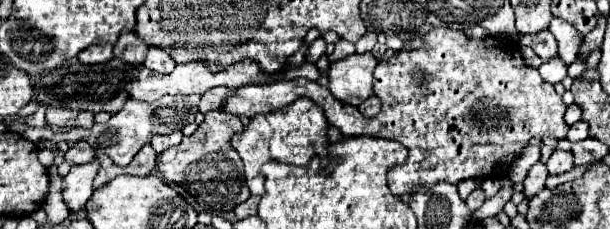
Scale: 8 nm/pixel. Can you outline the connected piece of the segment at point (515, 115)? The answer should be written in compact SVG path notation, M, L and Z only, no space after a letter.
M433 28L433 30L425 36L425 44L423 44L423 48L419 48L419 50L411 50L411 52L401 50L401 52L399 52L397 56L393 56L391 60L387 60L387 62L379 62L377 64L377 68L374 70L374 93L376 96L379 96L383 108L381 108L381 112L379 112L377 116L373 116L373 118L363 116L355 106L347 106L347 104L339 102L339 100L337 100L327 88L323 88L323 86L319 86L317 82L311 82L311 80L307 80L307 78L281 80L281 82L275 82L275 84L269 84L269 86L257 86L257 84L239 86L239 88L233 90L233 94L229 94L229 96L225 98L223 110L225 110L225 112L231 112L231 114L235 114L235 116L249 116L249 118L251 118L251 116L255 116L255 114L267 114L267 112L279 110L279 108L291 104L293 100L297 100L299 96L305 96L305 98L311 98L317 106L321 106L321 108L325 110L327 122L333 124L333 126L337 126L337 128L341 130L343 136L375 136L375 138L391 138L391 140L399 140L399 142L409 150L409 160L407 160L403 166L395 166L395 170L389 171L387 177L388 186L389 190L391 190L395 196L411 194L411 192L415 192L417 188L431 188L431 186L435 186L435 184L439 184L439 182L459 184L459 182L463 182L463 180L467 180L467 178L505 178L507 172L509 172L509 168L511 168L511 164L513 164L515 158L523 152L523 148L529 144L531 138L553 136L553 138L557 138L557 140L563 140L563 138L567 136L567 130L569 130L567 122L563 120L563 116L565 116L565 108L567 108L567 106L563 104L561 96L555 92L553 84L545 82L545 80L539 76L537 68L531 68L531 66L527 66L527 64L523 62L521 52L519 52L519 46L517 46L517 42L511 40L511 38L495 38L495 36L487 36L487 38L475 40L475 38L469 38L469 36L465 36L463 32L457 32L457 30Z

